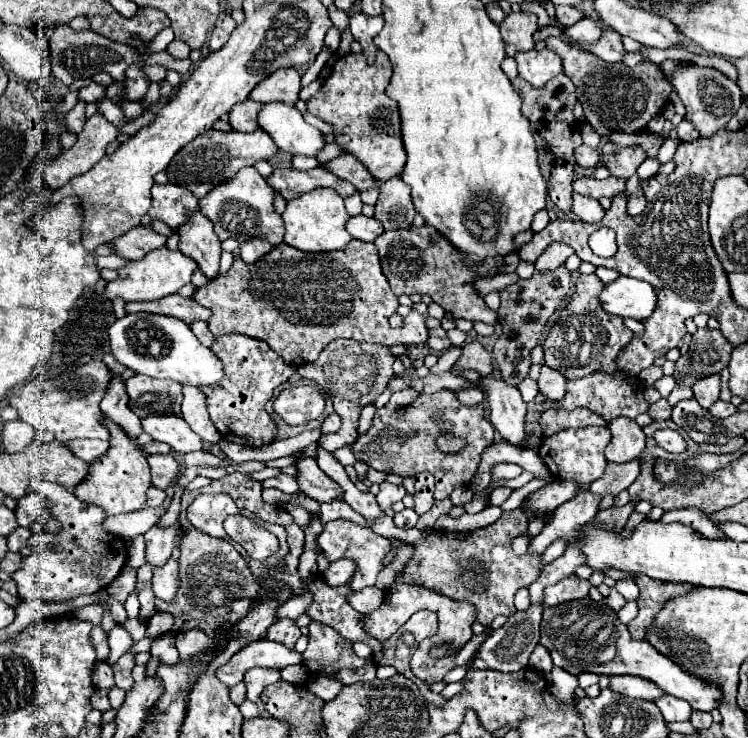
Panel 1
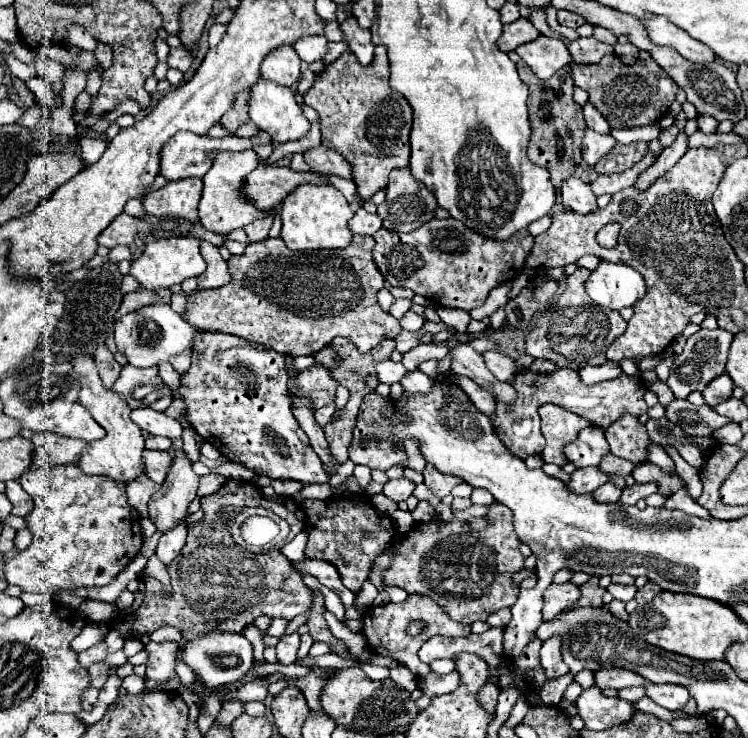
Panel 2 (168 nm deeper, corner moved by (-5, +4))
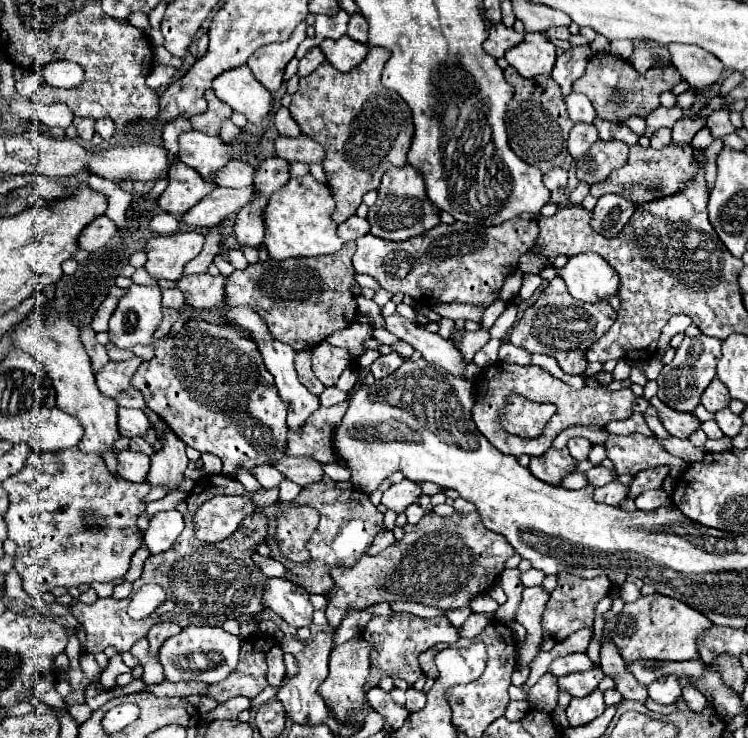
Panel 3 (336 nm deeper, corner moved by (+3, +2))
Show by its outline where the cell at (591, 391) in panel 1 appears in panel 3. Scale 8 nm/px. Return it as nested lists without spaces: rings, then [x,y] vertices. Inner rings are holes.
[[[497,361],[497,363],[489,365],[487,369],[483,369],[481,375],[475,379],[475,405],[471,409],[471,417],[473,417],[473,421],[477,425],[477,429],[501,453],[513,455],[513,457],[521,457],[521,455],[537,457],[537,455],[543,455],[551,447],[551,441],[567,427],[573,427],[573,425],[605,427],[609,421],[629,419],[633,415],[633,409],[631,409],[633,401],[635,401],[635,393],[629,387],[623,387],[619,391],[607,391],[605,387],[599,387],[599,389],[591,389],[591,387],[573,389],[573,387],[565,385],[563,381],[555,379],[551,373],[547,373],[541,367],[533,367],[533,365],[521,367],[521,365],[511,365],[511,363]],[[509,391],[517,391],[519,395],[523,395],[523,397],[527,397],[531,401],[543,401],[543,403],[555,403],[557,405],[555,417],[549,419],[549,423],[545,425],[545,429],[543,429],[543,433],[539,437],[523,439],[523,437],[507,435],[501,429],[501,425],[497,423],[497,409],[501,409],[501,405],[505,405],[505,399],[507,399]]]

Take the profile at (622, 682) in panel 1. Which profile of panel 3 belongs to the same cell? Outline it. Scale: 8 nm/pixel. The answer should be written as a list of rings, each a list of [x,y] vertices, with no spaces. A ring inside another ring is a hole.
[[[591,669],[591,671],[583,671],[583,673],[569,673],[569,675],[563,675],[557,679],[557,687],[559,687],[559,691],[569,693],[571,697],[585,697],[597,689],[601,679],[603,679],[601,669]]]

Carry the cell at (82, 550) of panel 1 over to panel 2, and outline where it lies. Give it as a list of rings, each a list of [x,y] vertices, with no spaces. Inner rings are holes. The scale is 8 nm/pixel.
[[[55,465],[31,469],[21,475],[19,483],[33,497],[35,509],[25,517],[27,527],[33,531],[33,543],[21,551],[17,557],[7,559],[3,573],[9,585],[19,585],[27,593],[57,593],[61,589],[77,587],[101,587],[115,579],[115,575],[129,565],[129,561],[139,553],[143,545],[141,517],[127,503],[125,489],[105,481],[105,477],[89,477],[81,473],[77,465]]]

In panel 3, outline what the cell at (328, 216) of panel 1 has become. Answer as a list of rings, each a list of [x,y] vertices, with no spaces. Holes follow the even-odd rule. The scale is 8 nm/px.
[[[311,173],[289,179],[285,187],[281,187],[269,197],[263,209],[265,219],[263,245],[269,257],[275,261],[283,261],[291,257],[315,257],[339,251],[343,241],[335,233],[337,223],[333,223],[331,219],[333,207],[335,201],[329,193],[329,187],[325,183],[319,183]]]

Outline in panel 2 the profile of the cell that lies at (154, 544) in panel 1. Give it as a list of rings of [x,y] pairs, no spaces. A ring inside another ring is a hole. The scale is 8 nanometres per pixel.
[[[177,449],[169,477],[149,501],[149,519],[155,523],[157,531],[167,533],[187,517],[187,507],[195,499],[197,485],[199,477],[193,473],[183,451]]]

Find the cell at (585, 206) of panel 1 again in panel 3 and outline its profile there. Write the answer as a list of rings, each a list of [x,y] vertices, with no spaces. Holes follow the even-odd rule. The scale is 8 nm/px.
[[[553,167],[543,175],[543,183],[551,189],[551,191],[559,191],[561,187],[567,187],[567,171],[561,167]]]

